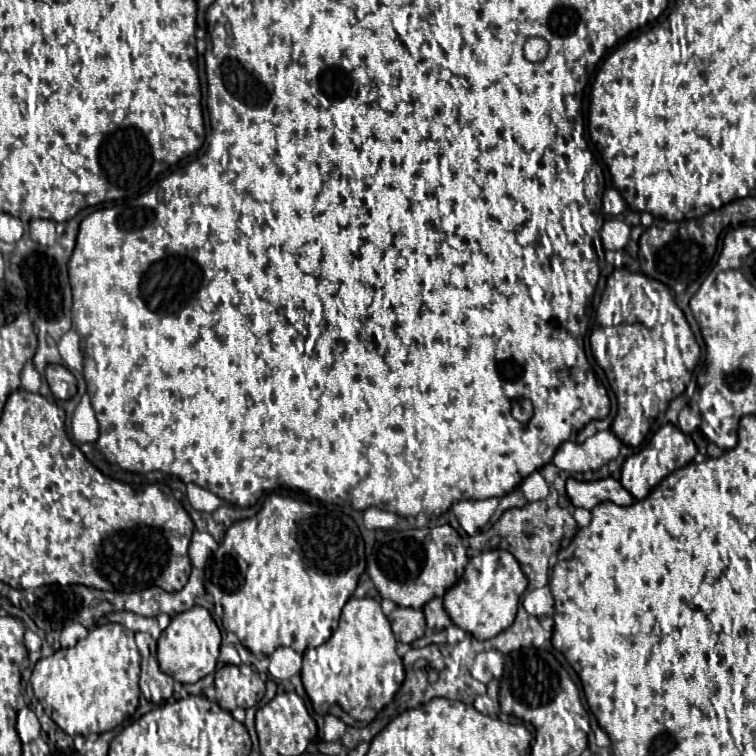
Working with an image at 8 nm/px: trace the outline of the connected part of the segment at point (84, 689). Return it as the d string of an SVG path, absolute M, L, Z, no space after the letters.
M105 623L89 631L89 635L81 641L77 641L71 649L59 649L47 659L39 659L33 675L31 675L31 687L39 703L43 705L45 713L71 737L75 735L89 735L89 733L105 733L115 729L117 725L131 719L131 715L137 709L139 703L139 676L141 655L137 651L136 642L133 641L133 633L129 633L119 623Z

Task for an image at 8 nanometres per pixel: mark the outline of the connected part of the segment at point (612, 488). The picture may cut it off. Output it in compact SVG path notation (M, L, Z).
M613 477L599 479L599 481L567 481L567 495L575 507L593 509L601 501L613 501L615 505L631 505L635 499L633 495Z

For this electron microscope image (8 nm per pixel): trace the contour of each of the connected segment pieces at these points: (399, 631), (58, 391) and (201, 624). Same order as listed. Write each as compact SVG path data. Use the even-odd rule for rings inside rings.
M395 607L387 619L391 623L395 639L401 643L413 643L415 639L425 635L425 617L421 609Z
M47 365L45 379L57 399L71 399L77 393L77 381L73 373L63 365Z
M195 605L193 609L179 613L171 619L169 627L163 629L157 643L157 661L163 673L179 683L197 683L205 675L215 671L217 655L221 645L221 631L205 607Z

